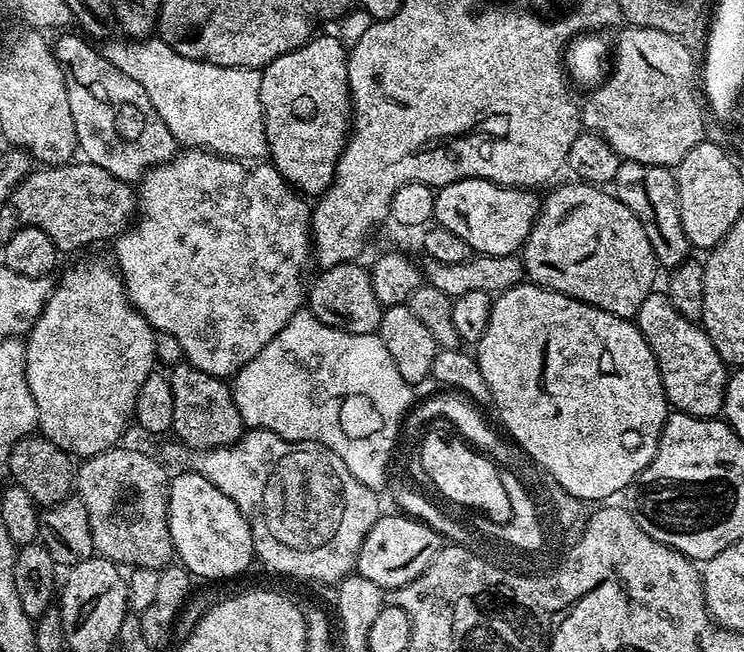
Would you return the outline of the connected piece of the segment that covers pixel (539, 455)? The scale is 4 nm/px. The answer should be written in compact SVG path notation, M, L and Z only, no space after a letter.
M521 282L518 286L514 286L510 290L499 293L492 301L492 309L490 310L490 322L486 326L486 334L482 334L480 343L475 345L474 355L478 366L482 370L482 378L486 378L486 386L490 386L490 394L492 395L492 404L496 412L500 415L500 420L504 423L504 428L509 432L511 439L515 441L518 447L528 456L529 461L533 465L539 465L544 470L548 471L554 476L554 478L563 486L566 491L574 495L583 502L589 502L589 500L600 500L596 502L604 502L607 496L623 493L624 489L636 479L636 476L642 471L651 460L656 456L656 448L660 445L660 432L664 428L664 421L668 419L670 411L670 405L668 403L667 396L664 395L664 387L662 386L662 378L660 377L660 371L656 365L656 359L654 354L650 350L650 346L644 341L644 335L640 333L640 329L636 327L635 323L631 319L624 319L622 317L615 316L614 313L608 313L604 309L596 308L593 305L584 304L582 301L575 300L572 297L563 296L562 293L552 292L550 289L542 288L536 283Z

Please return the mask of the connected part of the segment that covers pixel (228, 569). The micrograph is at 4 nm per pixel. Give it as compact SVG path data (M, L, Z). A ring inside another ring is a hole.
M185 470L181 476L173 475L168 489L168 525L172 535L172 546L179 563L193 577L205 576L208 580L220 580L223 576L236 576L254 563L251 526L238 506L206 477L193 470Z

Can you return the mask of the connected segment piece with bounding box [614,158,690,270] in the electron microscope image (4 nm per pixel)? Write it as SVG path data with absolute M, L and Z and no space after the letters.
M625 159L618 166L614 195L637 215L639 222L642 222L656 255L656 263L661 269L671 270L689 259L690 245L686 238L686 230L682 230L676 174L671 167Z

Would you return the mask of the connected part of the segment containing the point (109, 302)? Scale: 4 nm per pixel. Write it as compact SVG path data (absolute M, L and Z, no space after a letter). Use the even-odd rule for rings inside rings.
M80 260L53 287L40 317L27 333L26 382L38 406L38 432L64 453L87 458L121 443L133 415L142 382L157 367L157 333L128 300L119 271L111 263Z

